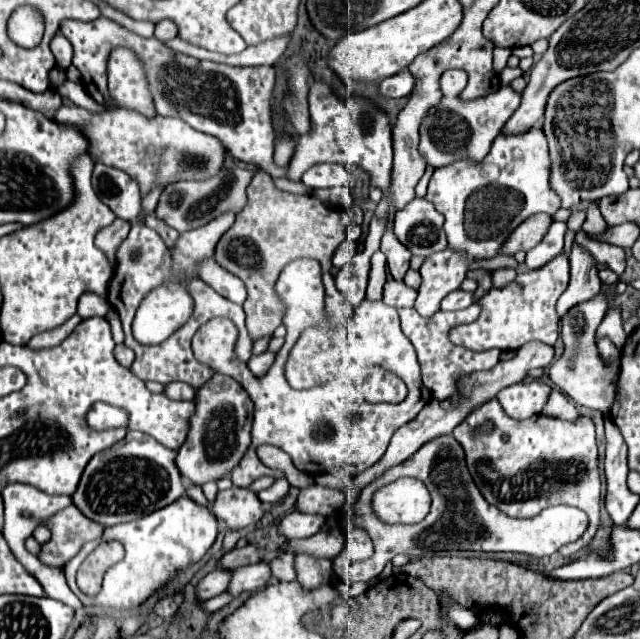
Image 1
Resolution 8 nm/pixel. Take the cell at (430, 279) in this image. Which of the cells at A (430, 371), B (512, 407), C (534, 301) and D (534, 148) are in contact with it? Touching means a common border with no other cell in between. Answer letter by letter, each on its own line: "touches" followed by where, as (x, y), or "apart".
A: touches (425, 316)
B: apart
C: apart
D: touches (463, 252)

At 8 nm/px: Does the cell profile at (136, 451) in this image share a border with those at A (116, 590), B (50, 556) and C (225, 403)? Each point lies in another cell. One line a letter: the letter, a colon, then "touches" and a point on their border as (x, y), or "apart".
A: touches (147, 514)
B: touches (87, 516)
C: touches (179, 468)

